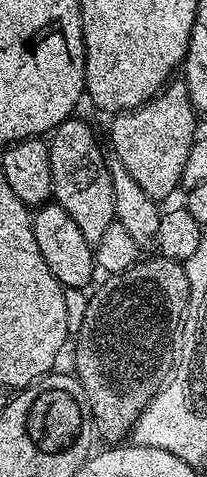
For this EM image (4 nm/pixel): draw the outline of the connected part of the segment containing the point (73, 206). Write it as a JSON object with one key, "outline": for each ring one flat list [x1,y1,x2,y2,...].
{"outline":[[69,118,52,129,48,140,50,154,50,174,52,175,51,199,74,218,82,238,95,245,102,238,106,226,116,220,114,190,112,189,112,170,109,161,104,161,100,140,92,133,92,128,84,120]]}

